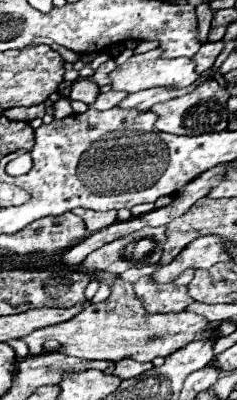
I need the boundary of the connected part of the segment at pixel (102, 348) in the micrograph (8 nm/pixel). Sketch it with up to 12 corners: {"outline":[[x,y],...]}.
{"outline":[[133,283],[23,337],[81,359],[153,361],[217,327],[195,313],[145,315]]}

